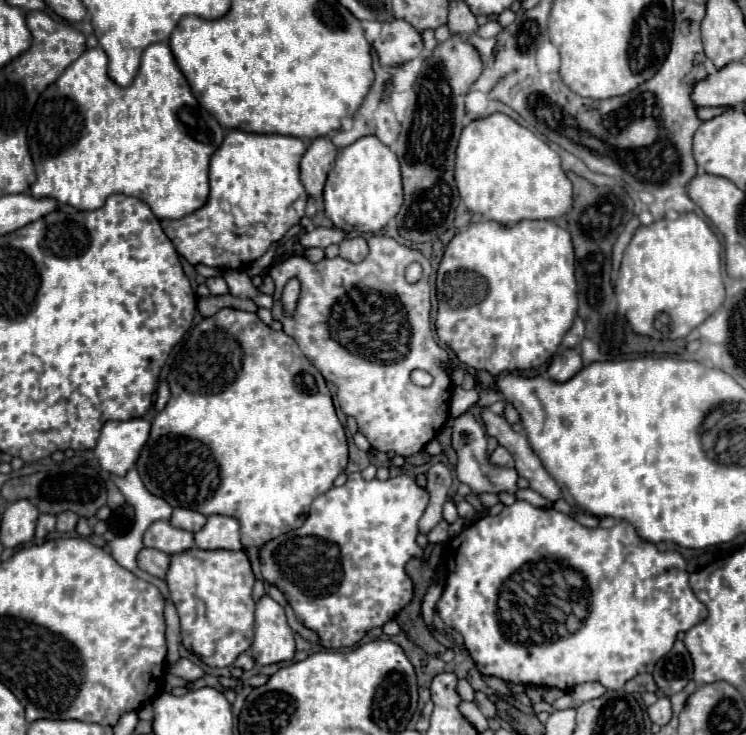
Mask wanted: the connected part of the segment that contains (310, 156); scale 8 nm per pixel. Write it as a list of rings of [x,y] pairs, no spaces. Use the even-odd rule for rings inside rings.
[[[326,136],[314,138],[306,154],[302,156],[300,178],[302,178],[306,192],[312,194],[318,204],[322,202],[322,188],[326,182],[326,174],[334,166],[336,156],[338,156],[338,148]]]

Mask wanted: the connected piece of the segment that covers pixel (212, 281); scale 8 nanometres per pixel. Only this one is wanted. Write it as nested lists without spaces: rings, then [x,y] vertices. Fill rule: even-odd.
[[[222,276],[208,278],[208,280],[206,280],[206,286],[210,288],[210,294],[226,294],[226,292],[228,292],[228,286],[226,286],[226,282],[224,282]]]

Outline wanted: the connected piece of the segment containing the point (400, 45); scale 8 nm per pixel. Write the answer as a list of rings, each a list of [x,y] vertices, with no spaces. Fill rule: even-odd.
[[[394,20],[390,24],[384,24],[380,30],[380,36],[372,42],[372,48],[378,54],[378,60],[384,68],[394,68],[402,62],[408,62],[412,58],[422,56],[422,38],[410,24],[404,20]]]

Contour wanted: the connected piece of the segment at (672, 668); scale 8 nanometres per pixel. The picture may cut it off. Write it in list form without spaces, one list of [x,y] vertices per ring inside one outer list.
[[[678,640],[674,644],[674,648],[656,664],[652,676],[658,684],[658,690],[666,696],[680,692],[688,684],[692,678],[692,660],[684,642]]]

